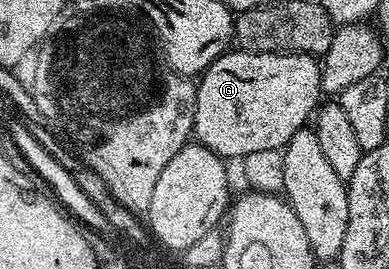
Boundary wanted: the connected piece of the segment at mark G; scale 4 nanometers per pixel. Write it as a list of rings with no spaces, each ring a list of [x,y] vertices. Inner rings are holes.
[[[232,48],[219,54],[204,70],[203,74],[199,75],[196,82],[196,103],[194,104],[194,124],[192,125],[195,141],[201,146],[210,148],[225,160],[231,160],[231,158],[243,160],[246,156],[250,156],[250,152],[283,151],[284,145],[290,140],[290,136],[294,136],[294,132],[305,129],[321,105],[320,67],[321,63],[310,54],[251,54],[248,50],[239,48]]]

